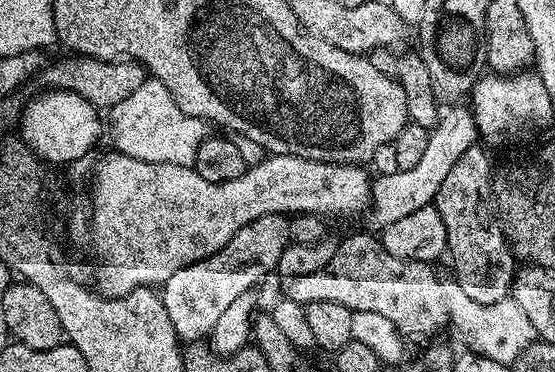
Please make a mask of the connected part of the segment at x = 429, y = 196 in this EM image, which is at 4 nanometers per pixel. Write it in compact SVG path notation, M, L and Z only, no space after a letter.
M463 103L450 104L453 106L447 109L445 107L440 112L436 125L429 132L426 150L413 168L400 169L393 174L380 174L372 180L369 216L371 215L378 228L385 228L421 207L432 204L443 185L443 180L447 179L454 165L476 146L479 138L473 112L466 104L461 104Z

